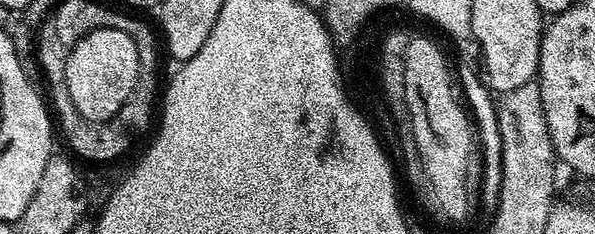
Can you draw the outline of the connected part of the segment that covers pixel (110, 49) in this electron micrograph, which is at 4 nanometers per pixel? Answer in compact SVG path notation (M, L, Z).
M101 28L80 38L66 57L66 81L76 110L94 124L105 124L130 101L138 83L136 42L124 30Z

